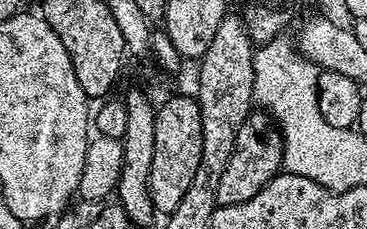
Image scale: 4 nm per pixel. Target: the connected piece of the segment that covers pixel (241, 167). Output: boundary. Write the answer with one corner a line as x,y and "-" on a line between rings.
254,111
239,127
234,153
226,163
226,170
218,181
216,204
221,207
241,204
262,190
275,175
281,172
284,159
284,139
279,128
267,112

